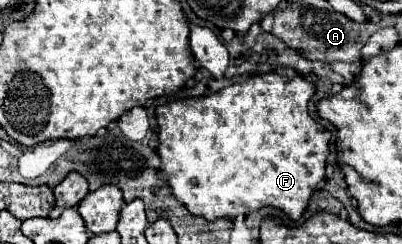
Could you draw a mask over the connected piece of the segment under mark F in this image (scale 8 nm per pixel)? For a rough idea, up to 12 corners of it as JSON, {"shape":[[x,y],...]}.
{"shape":[[254,75],[156,109],[160,171],[216,221],[298,221],[324,181],[316,85]]}

